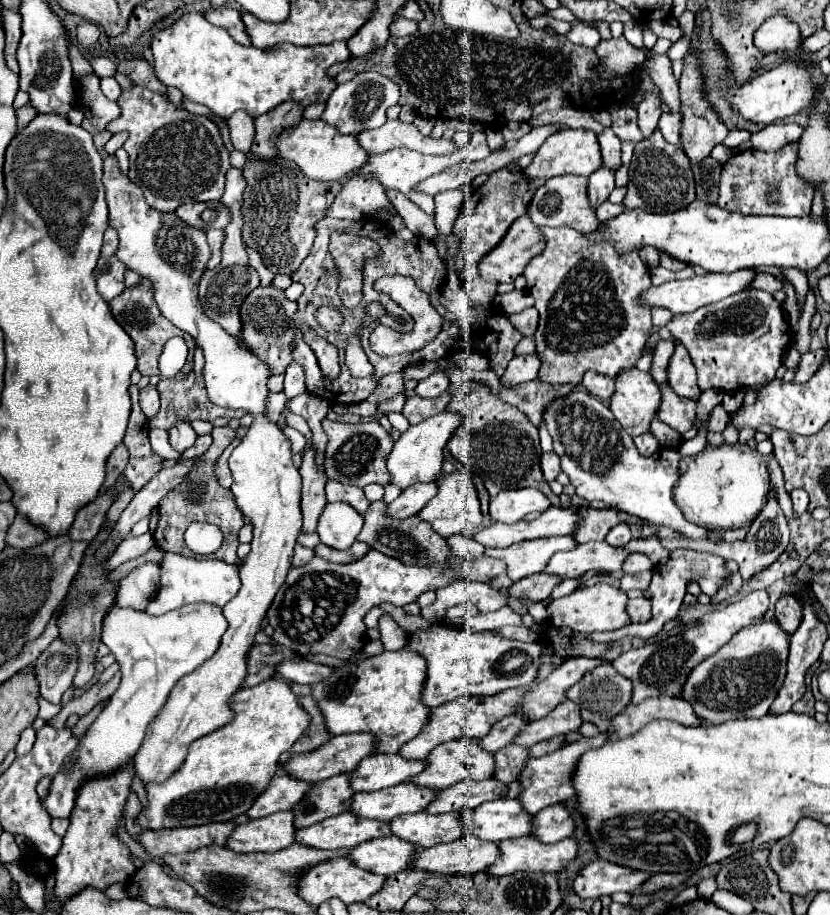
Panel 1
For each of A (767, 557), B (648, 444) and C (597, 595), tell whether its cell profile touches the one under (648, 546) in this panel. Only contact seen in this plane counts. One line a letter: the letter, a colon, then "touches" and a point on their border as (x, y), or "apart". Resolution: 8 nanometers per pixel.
A: touches (663, 546)
B: apart
C: apart

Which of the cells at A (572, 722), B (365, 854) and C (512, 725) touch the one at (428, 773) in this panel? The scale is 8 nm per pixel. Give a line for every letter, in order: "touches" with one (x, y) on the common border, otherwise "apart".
A: apart
B: apart
C: touches (483, 748)

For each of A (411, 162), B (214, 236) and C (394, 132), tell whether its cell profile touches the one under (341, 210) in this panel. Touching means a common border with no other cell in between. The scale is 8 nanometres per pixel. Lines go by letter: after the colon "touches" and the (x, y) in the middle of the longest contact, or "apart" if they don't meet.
A: touches (371, 179)
B: apart
C: apart

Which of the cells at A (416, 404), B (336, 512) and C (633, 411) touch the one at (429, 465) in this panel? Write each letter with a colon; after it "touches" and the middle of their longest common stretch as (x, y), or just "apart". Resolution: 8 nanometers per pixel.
A: touches (428, 417)
B: apart
C: apart

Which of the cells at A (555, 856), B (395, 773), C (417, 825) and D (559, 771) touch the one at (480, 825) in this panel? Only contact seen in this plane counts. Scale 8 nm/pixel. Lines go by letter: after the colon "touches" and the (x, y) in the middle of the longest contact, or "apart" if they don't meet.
A: touches (513, 838)
B: apart
C: touches (459, 823)
D: touches (523, 808)

